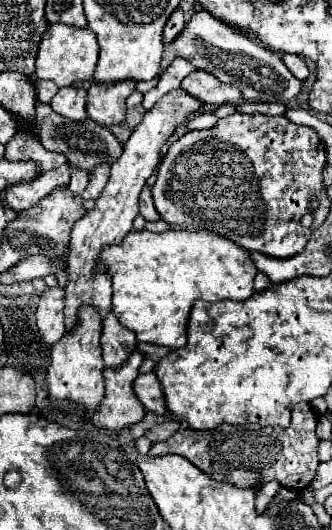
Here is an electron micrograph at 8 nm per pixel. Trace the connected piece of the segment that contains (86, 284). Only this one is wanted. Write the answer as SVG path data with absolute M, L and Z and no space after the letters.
M175 89L167 95L163 95L151 111L145 113L143 121L135 127L133 135L123 147L123 153L119 161L111 167L111 177L101 193L101 197L95 201L95 209L89 211L83 219L79 219L71 231L71 251L67 259L67 287L65 287L65 327L67 331L73 331L77 325L77 313L81 305L91 305L97 309L101 319L107 317L111 311L111 279L107 273L99 273L97 269L97 255L103 245L107 243L121 243L123 237L131 231L131 223L139 213L139 193L147 179L151 177L153 169L161 161L161 149L167 143L167 139L175 133L175 129L187 121L191 113L197 113L203 109L203 103L195 97L187 95L181 89Z

